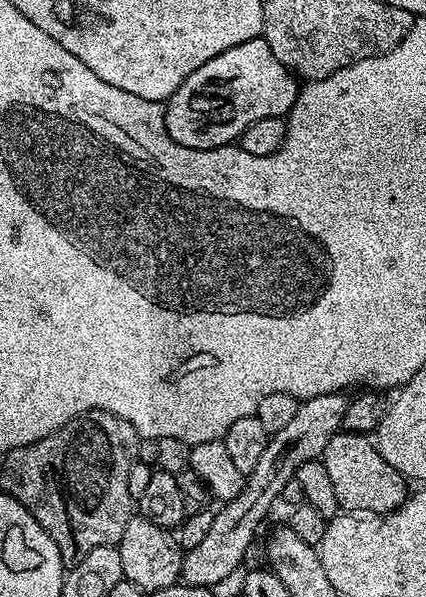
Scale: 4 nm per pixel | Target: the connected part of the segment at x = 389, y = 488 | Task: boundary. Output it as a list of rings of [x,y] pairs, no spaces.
[[[340,433],[329,441],[327,452],[321,460],[328,471],[339,506],[347,513],[367,513],[376,511],[376,516],[382,517],[392,511],[398,511],[409,498],[409,480],[402,471],[396,469],[394,463],[382,455],[378,446],[365,435]]]

